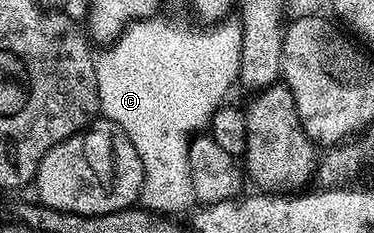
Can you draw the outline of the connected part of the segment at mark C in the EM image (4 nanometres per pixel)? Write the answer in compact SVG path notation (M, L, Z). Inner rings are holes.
M236 17L200 25L204 27L191 27L188 23L160 18L136 20L117 37L115 43L105 46L101 50L104 52L96 55L96 80L100 115L130 137L130 145L134 145L134 149L138 149L138 157L142 157L145 173L168 171L157 177L152 195L143 196L143 206L149 211L172 217L177 214L175 211L184 211L191 203L197 202L194 185L187 175L190 145L194 136L211 124L213 113L227 100L224 98L232 83L234 87L237 82L242 57L242 25Z

